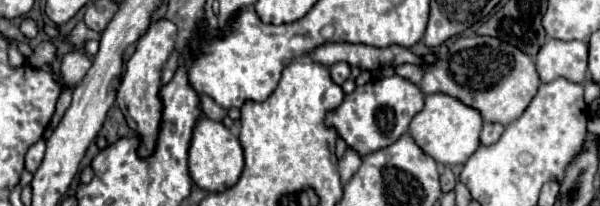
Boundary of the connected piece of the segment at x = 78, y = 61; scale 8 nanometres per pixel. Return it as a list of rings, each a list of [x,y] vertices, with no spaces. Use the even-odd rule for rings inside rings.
[[[70,52],[62,58],[62,78],[66,86],[76,86],[80,82],[80,78],[84,78],[84,74],[88,72],[90,66],[90,58],[86,58],[84,54],[78,52]]]

